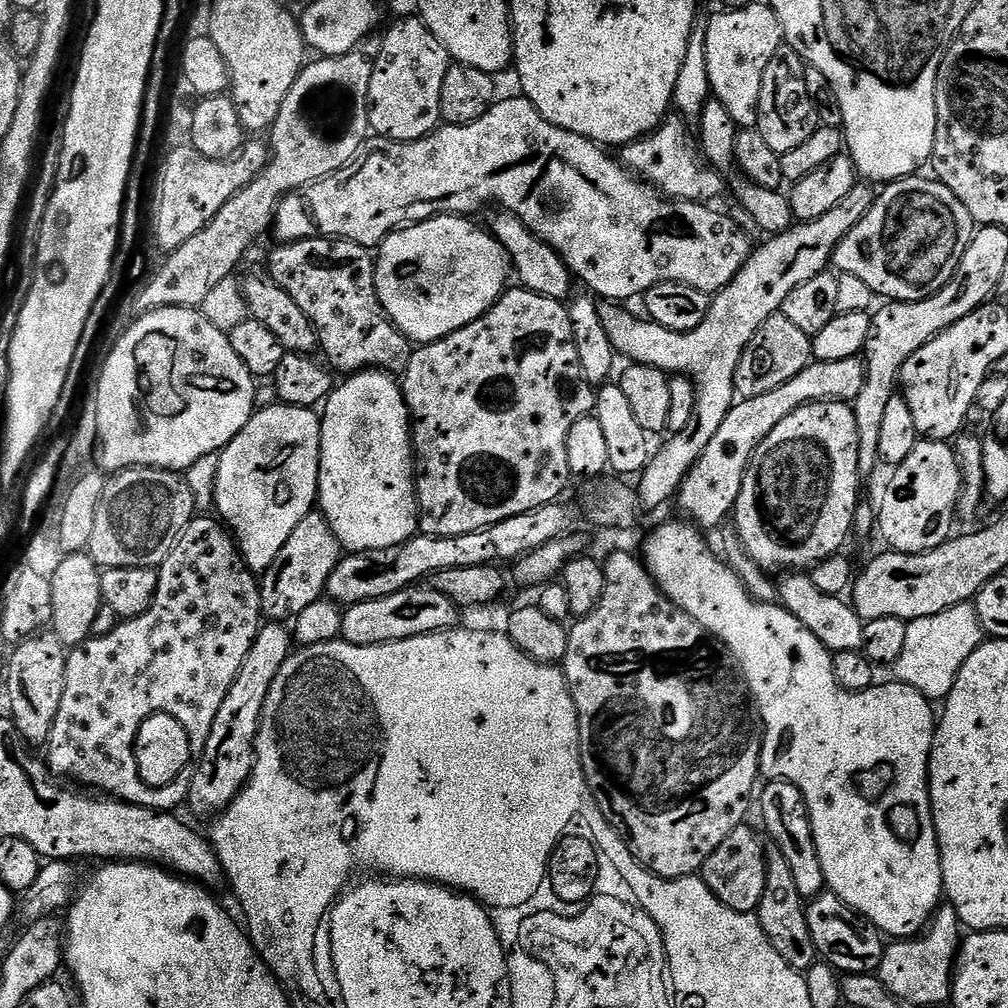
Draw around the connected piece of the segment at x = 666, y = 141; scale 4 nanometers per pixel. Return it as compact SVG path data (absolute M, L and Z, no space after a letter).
M672 114L665 119L656 131L632 144L619 149L618 159L629 172L641 181L647 182L672 200L694 200L712 202L716 196L717 173L706 166L701 153L688 141L685 121L679 115Z

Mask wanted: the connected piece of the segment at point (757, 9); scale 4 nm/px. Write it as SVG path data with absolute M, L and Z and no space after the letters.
M753 2L745 8L720 10L716 17L708 20L706 30L706 70L710 74L712 96L726 106L730 118L734 118L737 126L744 130L755 129L758 118L758 102L762 94L762 74L766 74L766 66L770 58L785 43L782 22L778 14L767 3Z

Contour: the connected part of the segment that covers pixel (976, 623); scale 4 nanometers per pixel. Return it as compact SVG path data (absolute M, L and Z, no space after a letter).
M975 603L959 604L942 614L930 618L908 621L906 642L902 645L902 658L894 665L895 679L901 684L909 684L933 702L943 701L958 678L958 670L974 654L974 650L985 639L984 627L976 613Z

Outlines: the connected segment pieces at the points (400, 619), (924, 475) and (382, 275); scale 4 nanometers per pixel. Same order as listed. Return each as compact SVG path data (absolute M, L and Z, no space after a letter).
M431 586L403 588L386 598L350 604L343 609L340 636L354 646L389 644L431 632L447 632L461 623L461 609L446 594L438 594Z
M917 439L914 450L910 450L910 455L906 457L906 462L895 465L892 481L884 488L884 497L880 500L880 508L878 504L878 532L884 535L884 540L889 549L894 552L929 552L938 546L942 546L953 535L952 523L958 520L958 505L960 502L960 467L958 466L958 458L956 457L955 447L951 443L942 440L925 440Z
M432 216L429 220L423 220L420 224L410 224L402 228L397 228L394 232L389 232L385 240L381 240L378 251L374 256L376 266L376 293L380 299L380 305L384 308L384 315L396 325L398 331L417 345L433 344L436 340L441 340L449 336L454 330L462 330L470 322L474 322L482 314L486 314L496 305L497 300L504 295L509 287L510 281L510 261L504 252L504 247L496 241L495 236L487 227L475 224L475 219L466 216Z

